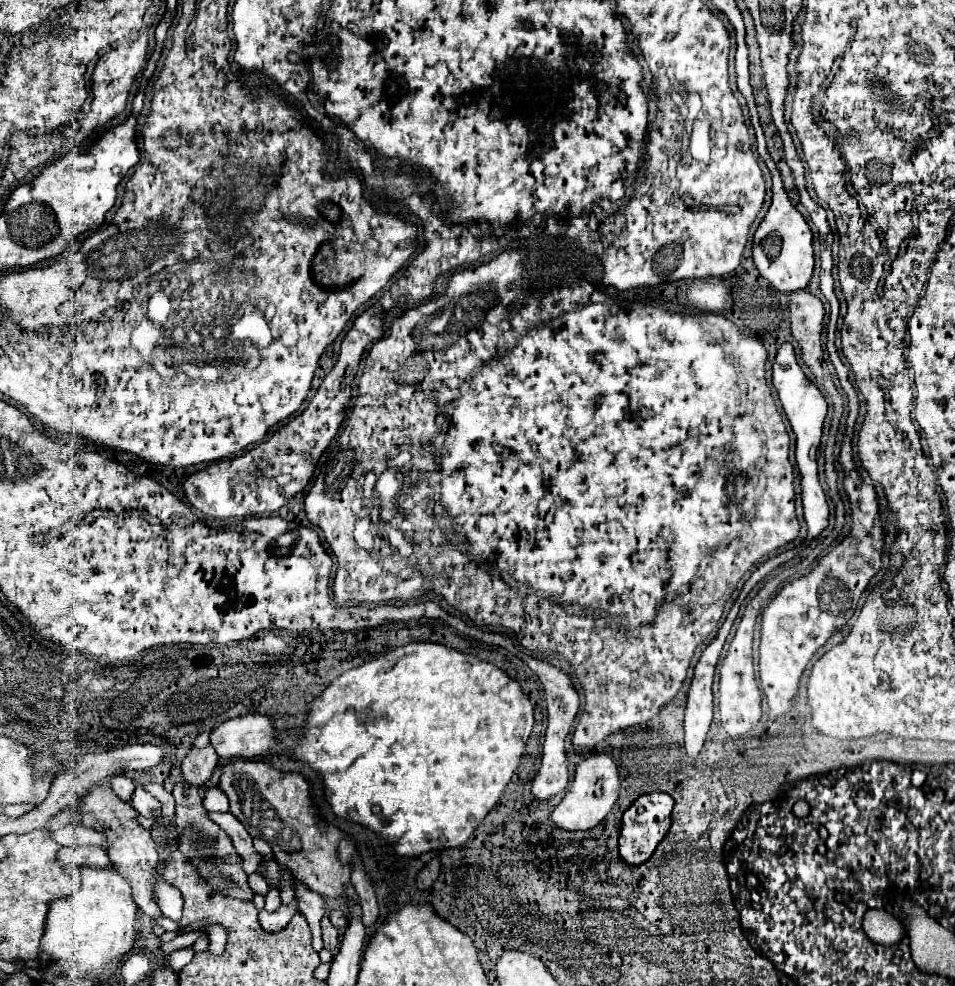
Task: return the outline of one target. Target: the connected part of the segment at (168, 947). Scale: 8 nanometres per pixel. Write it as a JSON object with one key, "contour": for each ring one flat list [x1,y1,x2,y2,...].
{"contour":[[190,930,190,932,178,934,172,942,166,942,166,944,162,946,162,952,164,952,164,954,170,954,170,952,174,952,174,950,178,950,178,948,194,946,194,942,196,942,198,938,208,938,208,932,206,932,206,930]]}

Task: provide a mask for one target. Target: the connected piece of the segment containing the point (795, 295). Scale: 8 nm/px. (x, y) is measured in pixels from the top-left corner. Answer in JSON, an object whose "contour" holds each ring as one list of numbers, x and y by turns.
{"contour":[[806,288,804,290,796,290,790,294,788,298,788,314,790,314,790,330,792,330,792,338,798,342,800,350,802,350,802,362,812,370,816,382,820,384,820,388,832,398,832,408,834,408,834,420,840,418,842,414,842,396,836,390,830,372,824,366,822,360,822,342,820,342,820,332,822,332,822,324,824,324,824,304,820,302,818,296,810,294]]}

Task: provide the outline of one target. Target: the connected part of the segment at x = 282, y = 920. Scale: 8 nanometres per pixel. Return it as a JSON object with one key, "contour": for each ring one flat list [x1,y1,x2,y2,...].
{"contour":[[282,906,274,914,262,910,260,912,260,924,266,928,266,932,280,932,286,928,290,918,298,912,298,906]]}

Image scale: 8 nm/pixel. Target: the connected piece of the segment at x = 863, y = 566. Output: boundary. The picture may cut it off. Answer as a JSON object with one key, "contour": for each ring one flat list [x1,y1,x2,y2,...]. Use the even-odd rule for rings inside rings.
{"contour":[[822,264,820,268,822,268,820,290,826,296,826,300,830,302,830,321,826,333,827,352,834,368,836,368,840,386,848,396,848,408,850,408,841,444,840,466,842,466,846,480,848,480,848,482,844,480,844,490,846,490,846,496,850,502,852,526,854,526,854,532,858,530,858,534,854,538,848,534,840,544,834,546,834,550,830,550,826,556,820,558,820,562,816,564,816,568,812,572,804,574,798,580,784,584,782,590,776,594,776,598,772,602,768,602,762,610,758,668,760,668,762,690,766,694,770,710,774,714,784,714,790,710,790,700,794,698,794,694,798,690,800,674,804,672,810,658,832,636,834,630,840,630,850,620,850,616,858,604,860,594,864,592,864,588,868,586,872,576,880,570,880,554,883,552,884,536,887,533,887,530,880,524,876,492,870,484,860,480,856,466,854,466,854,460,852,460,852,428,854,428,854,422,858,416,858,396,856,396,856,390,852,388,852,384,848,382,848,370,844,368,835,345,840,303,834,294,834,288,832,288,832,278,830,278,832,264],[876,526,878,526,878,546,874,540,874,528]]}

